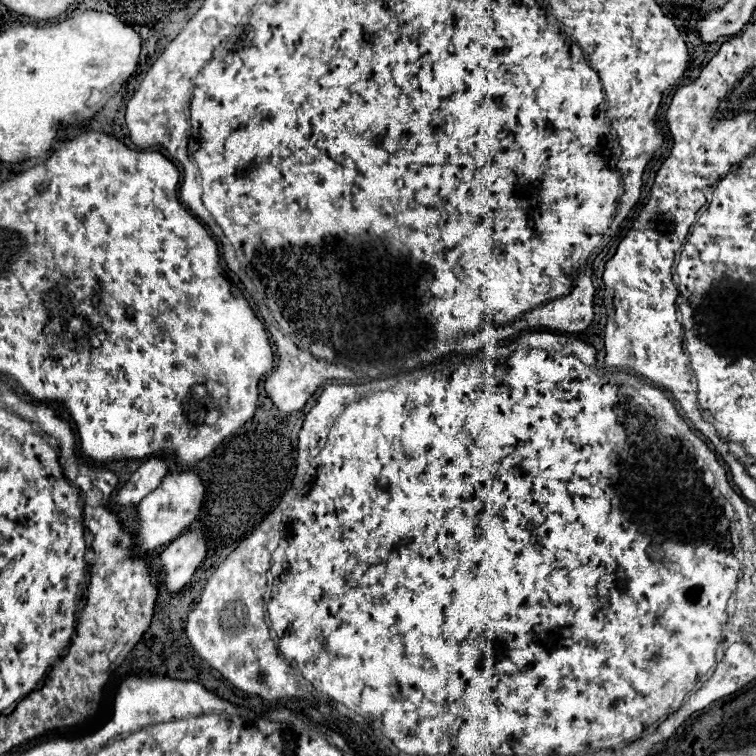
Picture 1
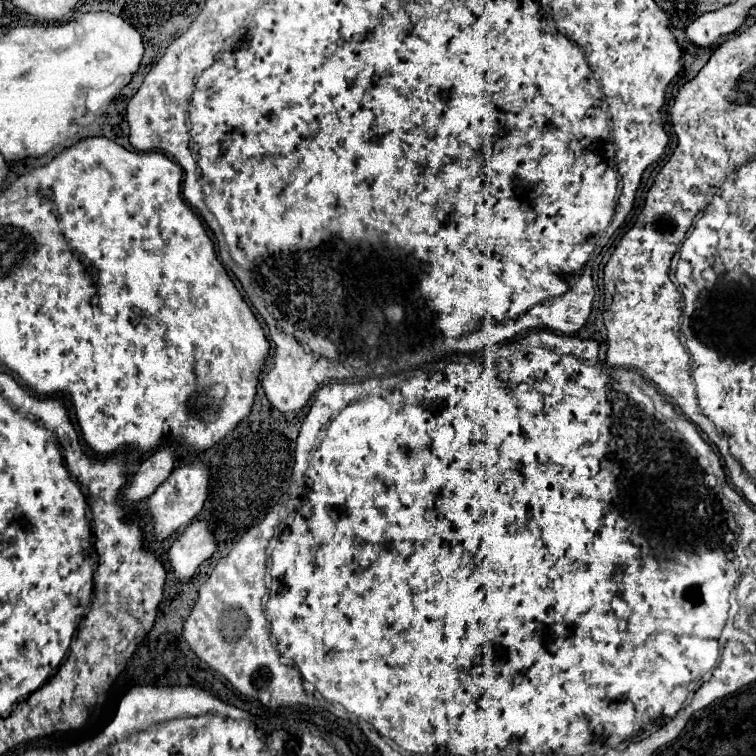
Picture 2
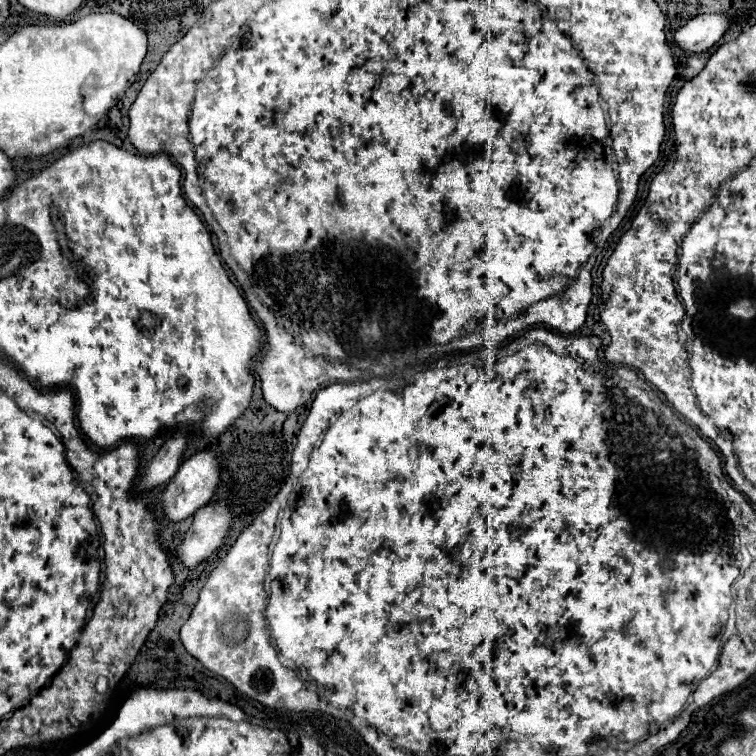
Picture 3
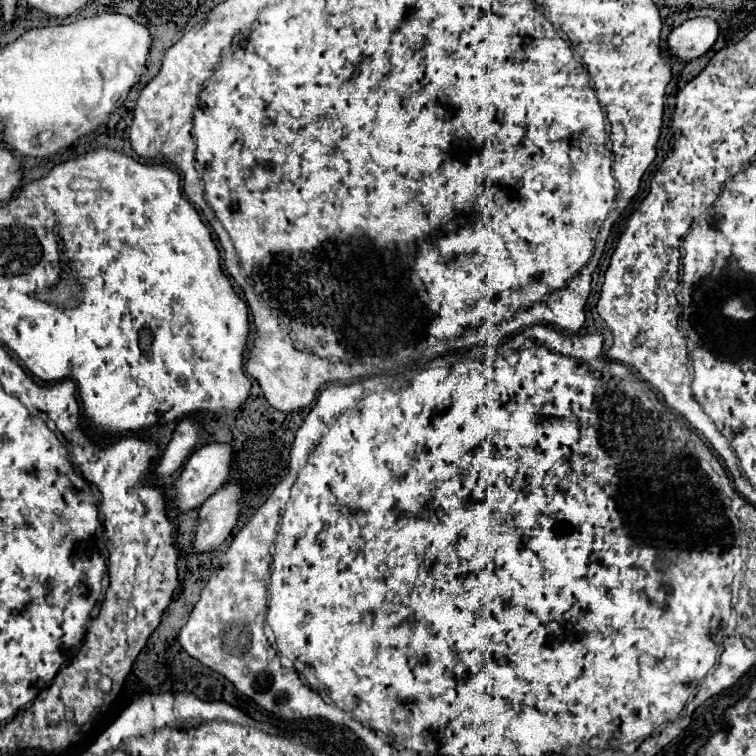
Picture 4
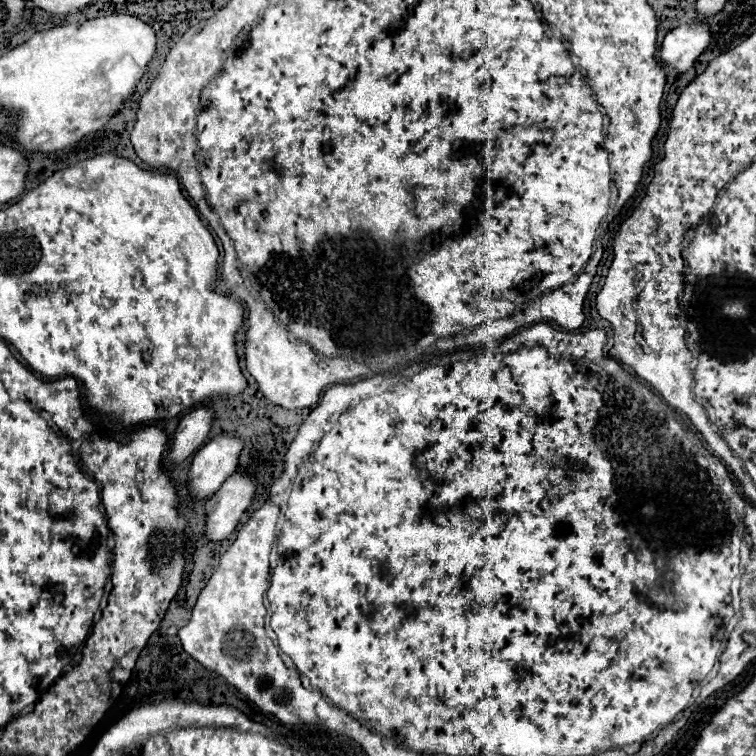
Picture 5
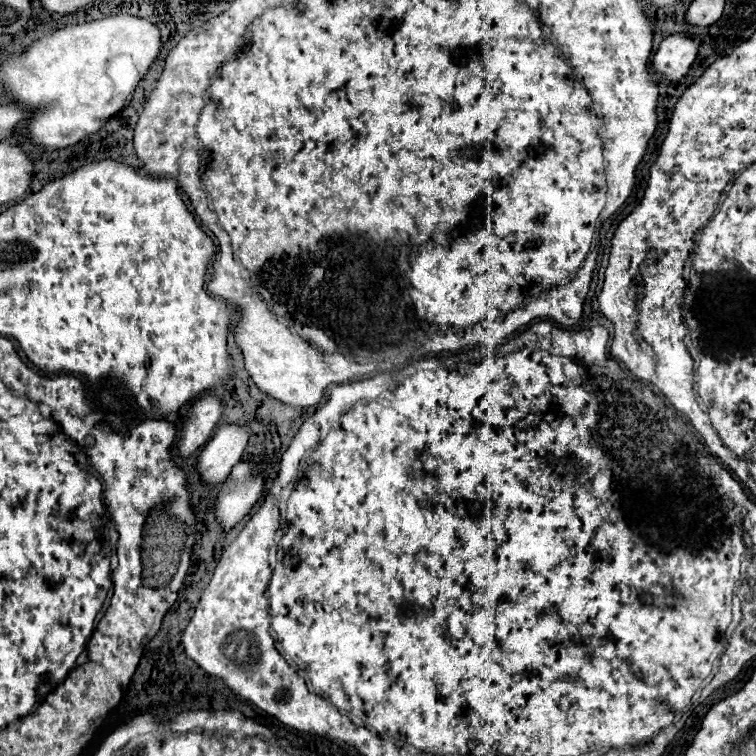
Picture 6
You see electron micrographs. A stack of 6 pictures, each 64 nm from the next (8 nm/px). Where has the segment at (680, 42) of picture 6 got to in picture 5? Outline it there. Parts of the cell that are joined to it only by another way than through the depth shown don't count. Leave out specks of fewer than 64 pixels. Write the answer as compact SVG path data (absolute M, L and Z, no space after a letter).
M692 22L670 30L660 48L660 60L664 66L678 72L686 72L696 58L708 48L712 40L710 26L706 22Z

